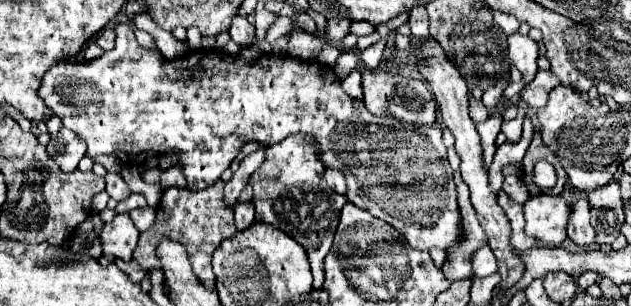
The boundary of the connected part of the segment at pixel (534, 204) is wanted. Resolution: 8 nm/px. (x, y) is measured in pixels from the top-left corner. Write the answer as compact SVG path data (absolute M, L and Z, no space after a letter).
M538 195L524 203L526 233L542 243L560 247L566 239L570 205L562 197Z

